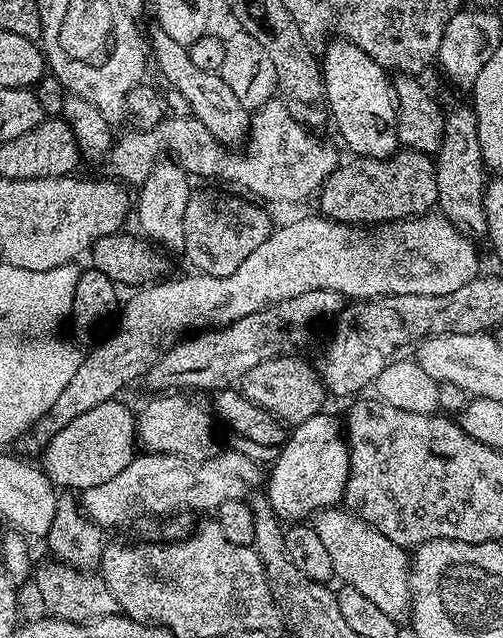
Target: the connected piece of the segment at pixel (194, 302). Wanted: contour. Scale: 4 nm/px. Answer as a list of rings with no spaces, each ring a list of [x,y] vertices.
[[[425,214],[406,220],[394,220],[390,224],[376,227],[353,226],[340,224],[337,220],[329,220],[323,215],[304,216],[301,220],[292,220],[289,224],[277,227],[257,246],[254,254],[234,270],[229,276],[205,276],[191,274],[181,280],[161,279],[159,282],[140,286],[131,294],[128,301],[123,301],[115,321],[116,329],[104,339],[85,360],[76,365],[70,382],[66,382],[66,390],[58,394],[54,406],[37,422],[32,429],[25,432],[18,441],[21,453],[43,453],[44,448],[62,430],[62,426],[70,426],[78,414],[86,414],[86,410],[94,410],[94,406],[102,406],[102,402],[119,397],[120,391],[131,380],[147,375],[150,366],[154,366],[157,358],[169,347],[170,341],[176,342],[185,334],[197,330],[218,329],[234,323],[236,319],[245,318],[248,314],[261,311],[271,304],[295,298],[306,291],[328,290],[337,291],[349,301],[375,300],[377,296],[401,296],[402,294],[451,294],[466,286],[466,282],[477,279],[481,275],[480,256],[472,245],[473,237],[460,232],[443,214]]]

